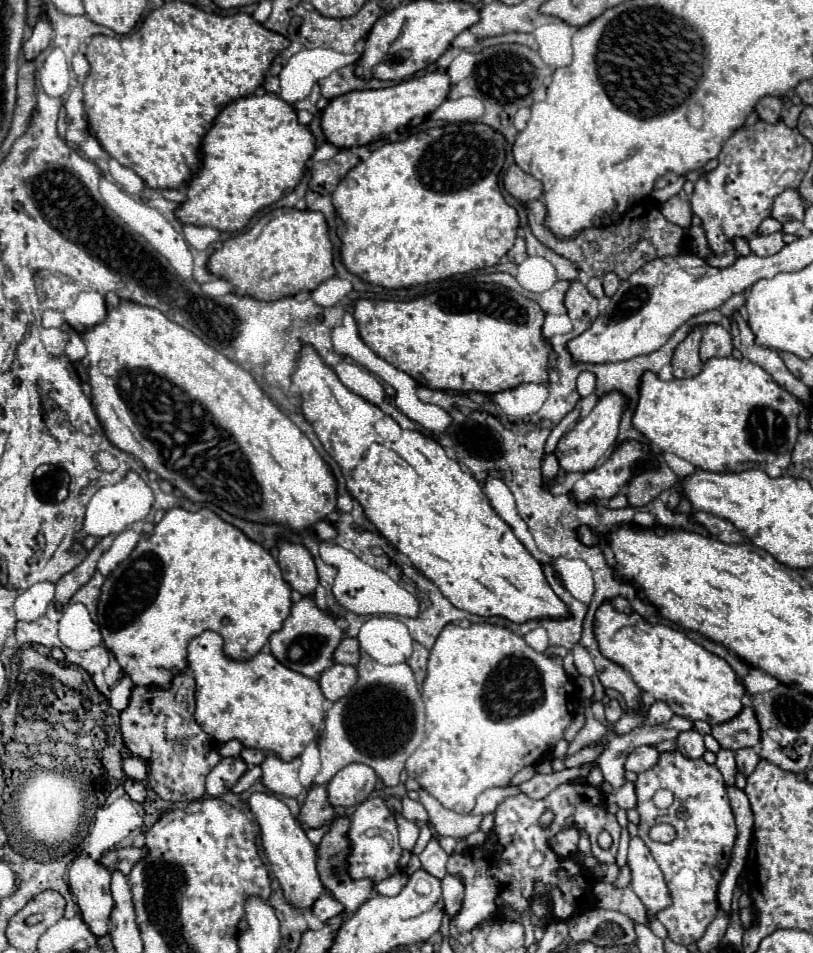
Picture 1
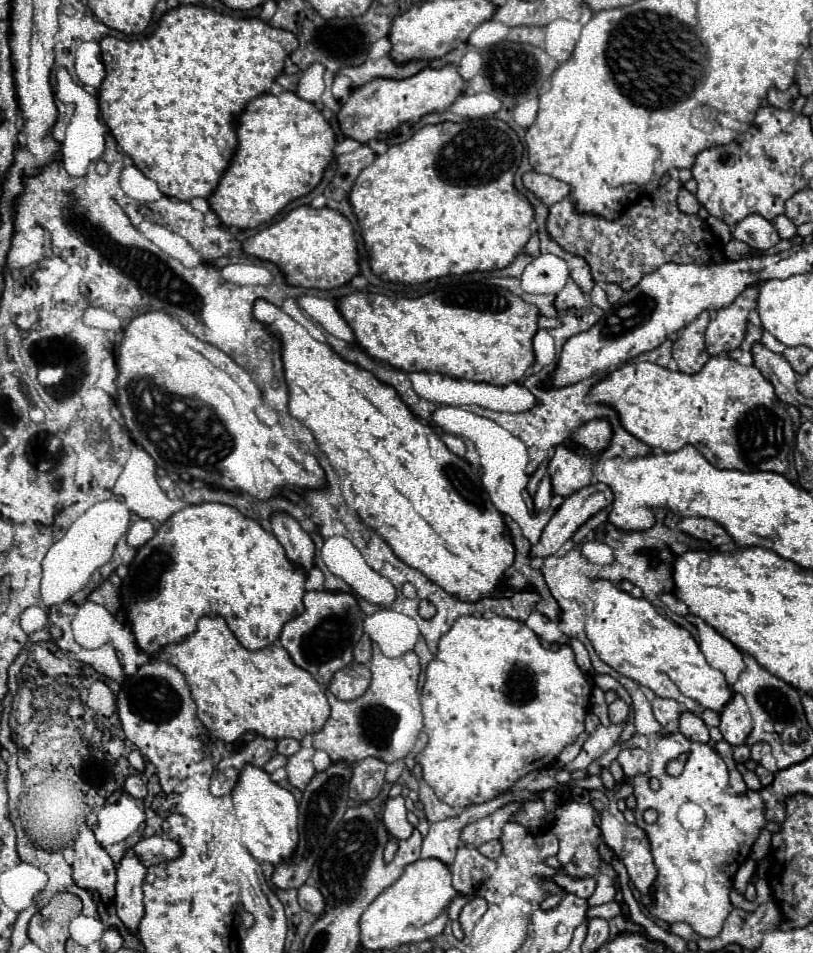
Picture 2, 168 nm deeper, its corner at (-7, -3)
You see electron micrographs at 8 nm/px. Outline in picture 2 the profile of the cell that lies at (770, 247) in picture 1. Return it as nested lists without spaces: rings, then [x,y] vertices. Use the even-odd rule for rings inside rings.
[[[755,213],[741,219],[733,227],[731,235],[735,239],[747,243],[749,247],[761,249],[761,251],[767,251],[767,249],[771,249],[771,247],[775,247],[779,243],[779,235],[777,235],[775,227],[767,219],[763,219],[761,215],[755,215]]]

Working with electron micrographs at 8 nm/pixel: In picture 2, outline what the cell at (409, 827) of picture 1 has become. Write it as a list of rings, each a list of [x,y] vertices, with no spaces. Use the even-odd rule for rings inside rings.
[[[387,797],[383,803],[383,823],[389,829],[389,833],[397,839],[407,839],[413,831],[413,825],[407,821],[407,809],[405,799],[399,797]]]

